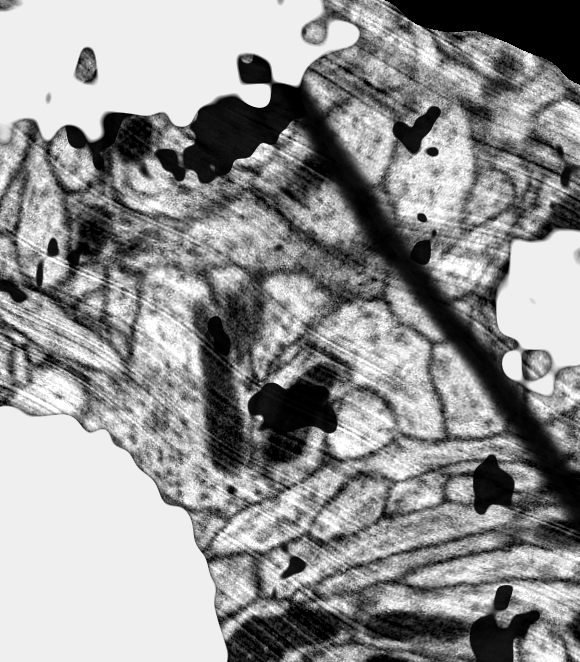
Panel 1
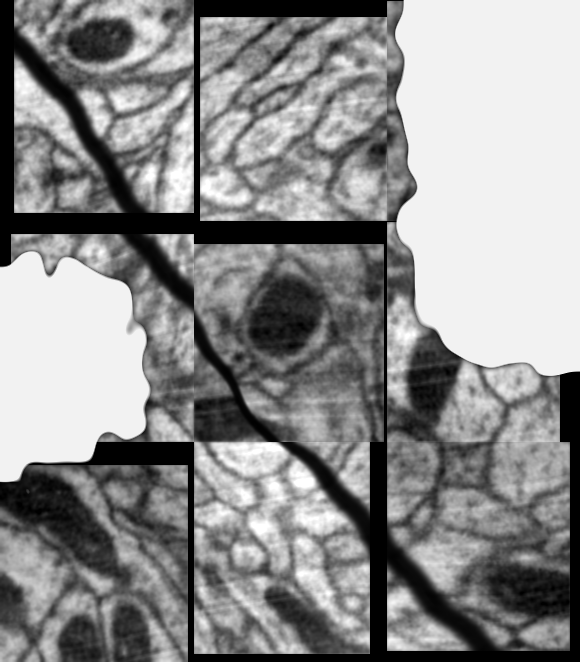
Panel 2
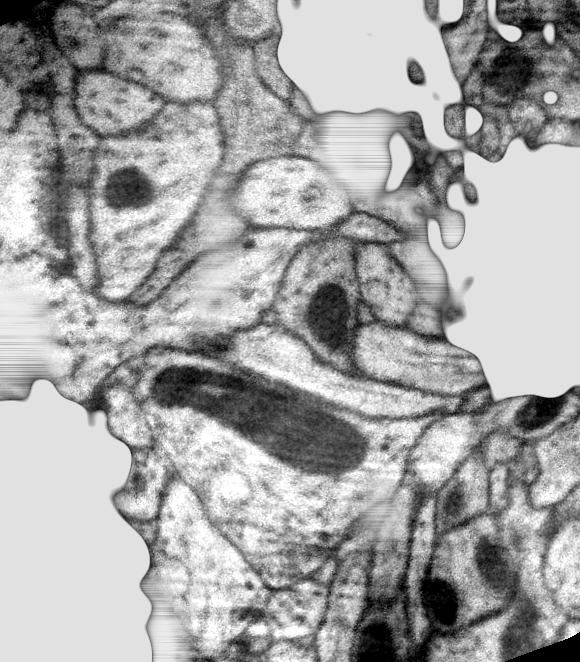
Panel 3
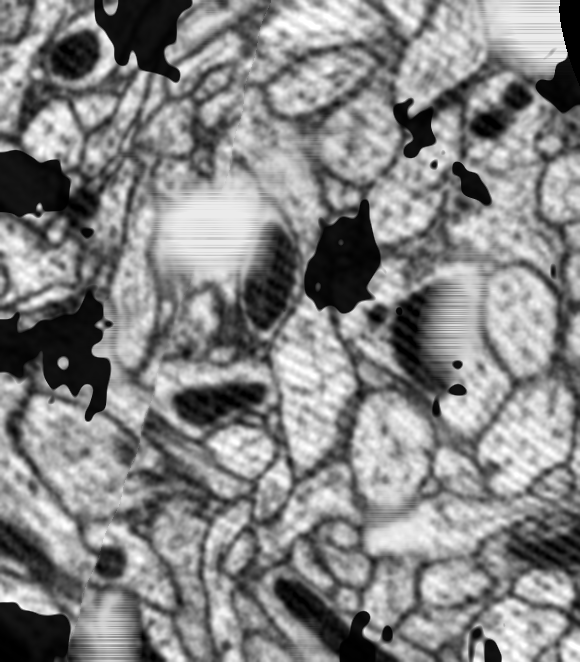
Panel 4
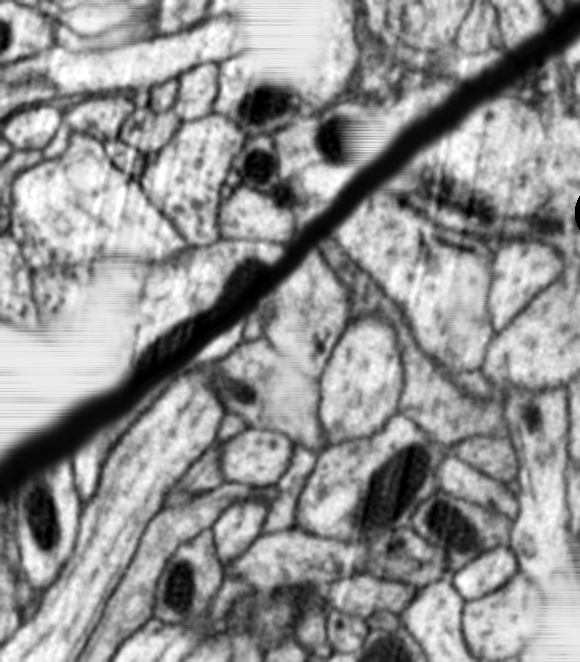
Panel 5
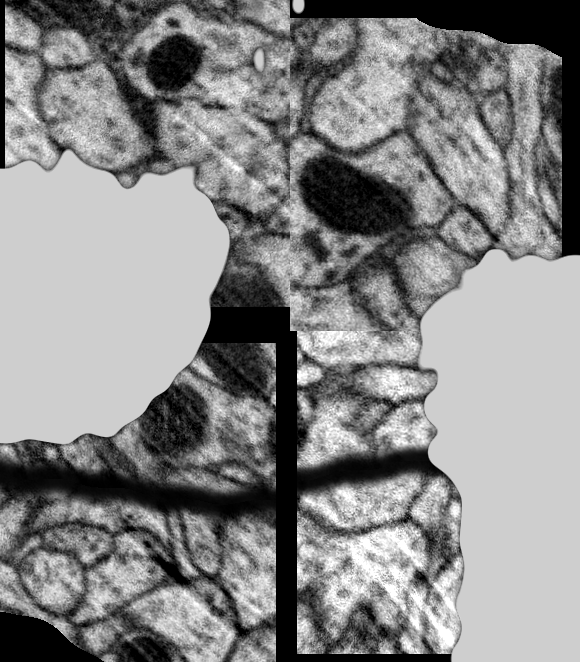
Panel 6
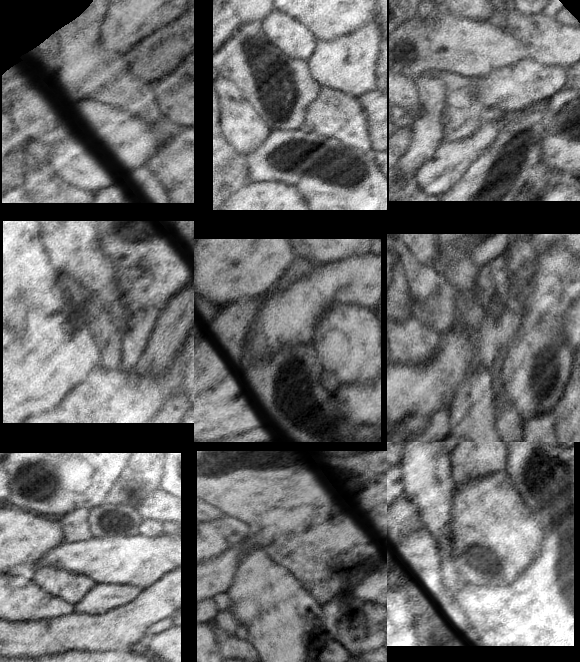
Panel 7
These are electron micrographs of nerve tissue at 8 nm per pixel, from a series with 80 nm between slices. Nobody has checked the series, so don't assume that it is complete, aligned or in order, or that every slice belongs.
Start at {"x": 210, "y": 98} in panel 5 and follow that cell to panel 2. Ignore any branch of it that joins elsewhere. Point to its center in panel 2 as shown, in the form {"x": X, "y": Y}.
{"x": 225, "y": 129}

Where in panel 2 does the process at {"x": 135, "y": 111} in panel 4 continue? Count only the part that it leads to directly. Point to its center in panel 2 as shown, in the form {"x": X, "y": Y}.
{"x": 131, "y": 133}

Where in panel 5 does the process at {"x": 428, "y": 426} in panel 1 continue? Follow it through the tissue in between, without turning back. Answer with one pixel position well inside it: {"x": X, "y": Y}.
{"x": 243, "y": 522}

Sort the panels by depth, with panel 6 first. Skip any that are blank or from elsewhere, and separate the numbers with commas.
6, 4, 2, 1, 7, 3, 5

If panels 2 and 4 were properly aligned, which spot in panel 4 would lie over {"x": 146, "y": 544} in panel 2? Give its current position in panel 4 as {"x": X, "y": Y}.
{"x": 132, "y": 525}

